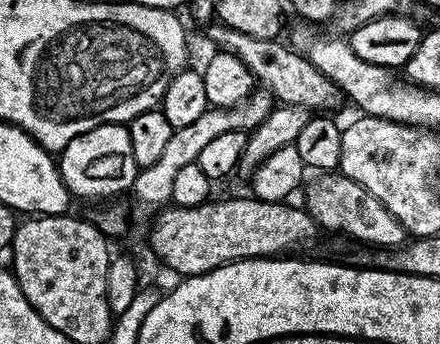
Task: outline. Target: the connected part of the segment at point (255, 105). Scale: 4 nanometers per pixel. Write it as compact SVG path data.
M257 89L239 105L210 107L203 113L203 117L199 117L199 121L191 121L191 125L176 128L171 141L167 141L167 146L163 148L163 154L159 156L159 161L155 161L155 165L138 170L137 181L131 188L131 195L134 195L145 207L164 208L171 200L171 189L175 186L175 177L178 175L179 169L183 169L183 165L197 162L199 153L203 153L205 146L209 142L215 141L215 137L219 137L219 133L253 131L273 112L274 106L273 96L264 89Z

